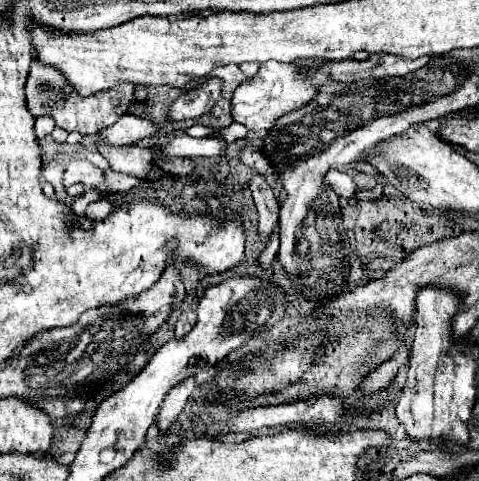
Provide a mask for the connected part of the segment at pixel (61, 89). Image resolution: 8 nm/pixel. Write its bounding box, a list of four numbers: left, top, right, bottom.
[26,59,132,135]

